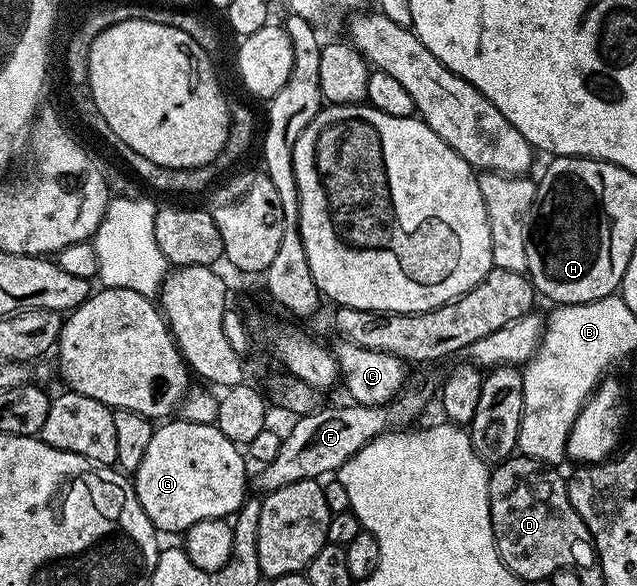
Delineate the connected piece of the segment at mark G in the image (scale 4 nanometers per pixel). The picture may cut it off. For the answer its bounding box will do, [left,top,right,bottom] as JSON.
[134,418,250,533]

